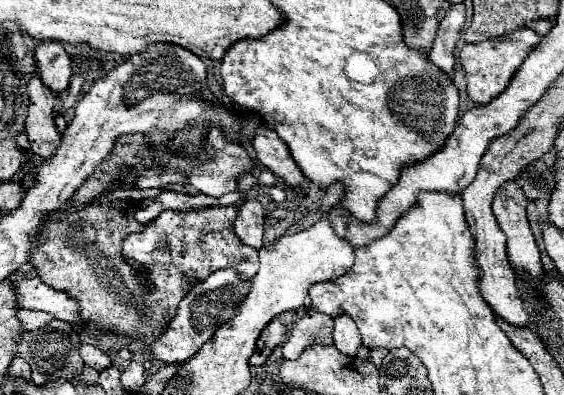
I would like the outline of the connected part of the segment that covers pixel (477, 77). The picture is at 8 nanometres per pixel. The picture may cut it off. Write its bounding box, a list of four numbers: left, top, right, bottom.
[459,28,539,104]

